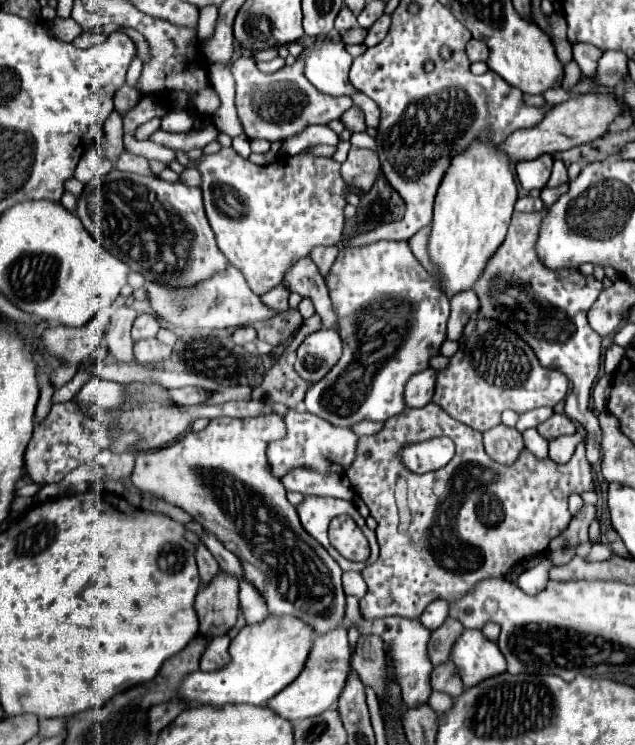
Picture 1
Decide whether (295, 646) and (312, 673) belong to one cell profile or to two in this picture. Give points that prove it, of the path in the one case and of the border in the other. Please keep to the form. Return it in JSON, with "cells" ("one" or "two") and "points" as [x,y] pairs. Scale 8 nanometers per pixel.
{"cells":"two","points":[[265,705],[270,699],[274,699],[279,692],[282,692],[283,688],[290,687],[294,683],[295,678],[301,674],[311,653],[316,635]]}

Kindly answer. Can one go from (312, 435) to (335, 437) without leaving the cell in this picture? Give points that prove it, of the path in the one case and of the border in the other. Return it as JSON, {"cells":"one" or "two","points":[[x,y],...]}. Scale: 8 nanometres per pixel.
{"cells":"one","points":[[332,440]]}

